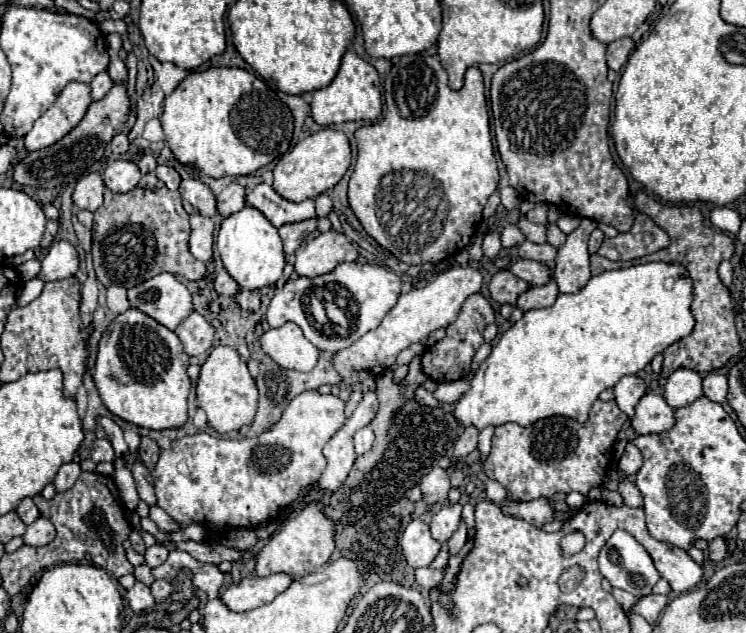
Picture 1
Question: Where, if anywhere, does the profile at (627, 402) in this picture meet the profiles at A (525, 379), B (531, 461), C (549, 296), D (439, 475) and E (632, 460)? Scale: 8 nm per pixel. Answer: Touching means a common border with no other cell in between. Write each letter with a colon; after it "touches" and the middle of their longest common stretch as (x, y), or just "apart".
A: touches (622, 377)
B: touches (621, 410)
C: apart
D: apart
E: apart

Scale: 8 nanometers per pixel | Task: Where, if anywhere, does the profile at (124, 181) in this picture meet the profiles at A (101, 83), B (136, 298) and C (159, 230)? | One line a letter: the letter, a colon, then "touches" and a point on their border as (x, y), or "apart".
A: apart
B: apart
C: touches (121, 192)

